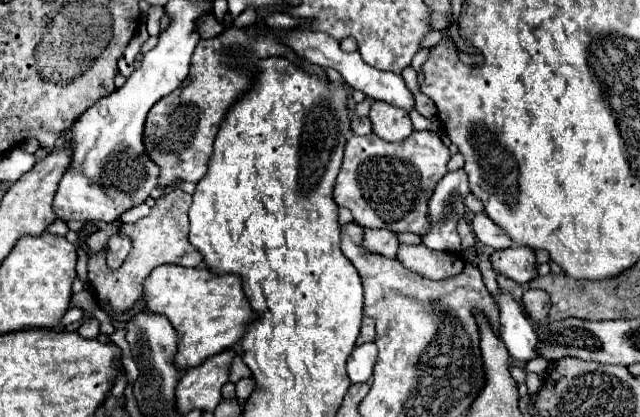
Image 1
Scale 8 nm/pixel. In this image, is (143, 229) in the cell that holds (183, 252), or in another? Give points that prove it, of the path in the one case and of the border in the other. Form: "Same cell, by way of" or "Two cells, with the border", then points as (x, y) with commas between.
Same cell, by way of (163, 245)

